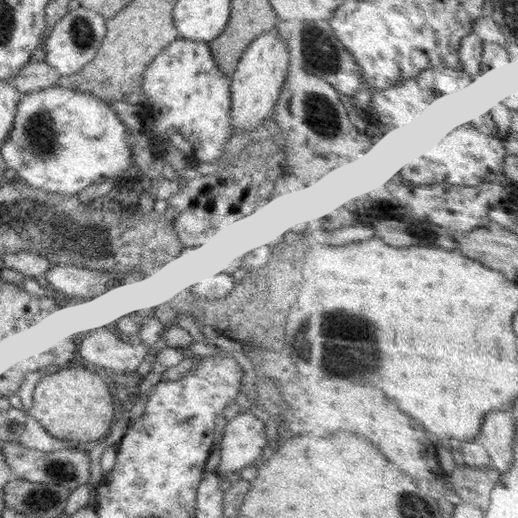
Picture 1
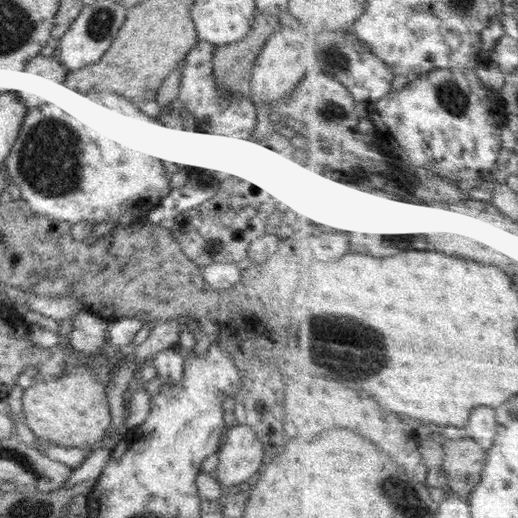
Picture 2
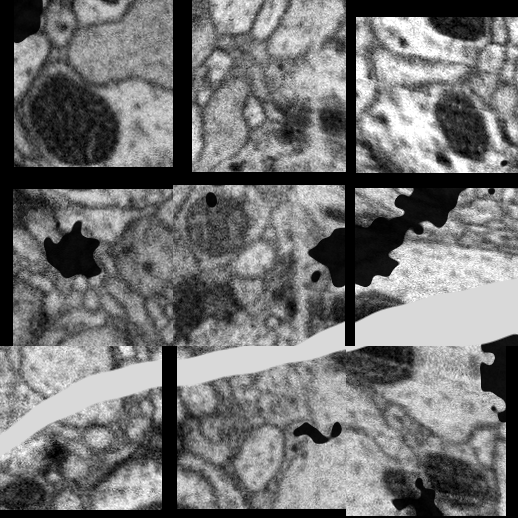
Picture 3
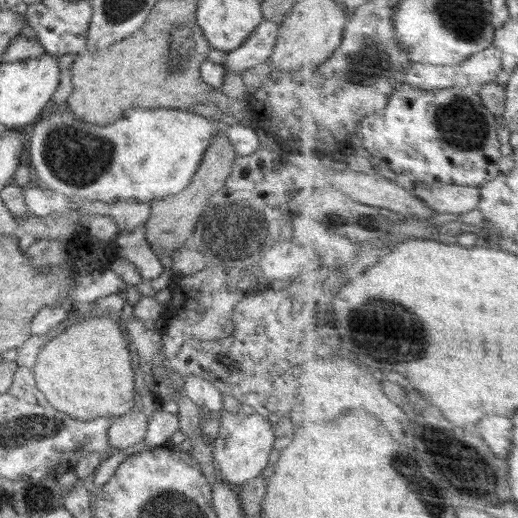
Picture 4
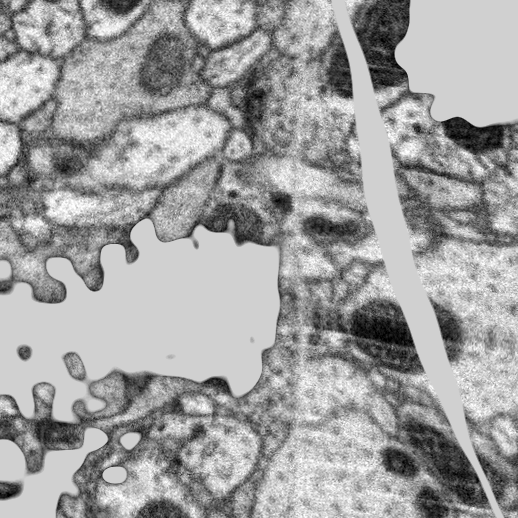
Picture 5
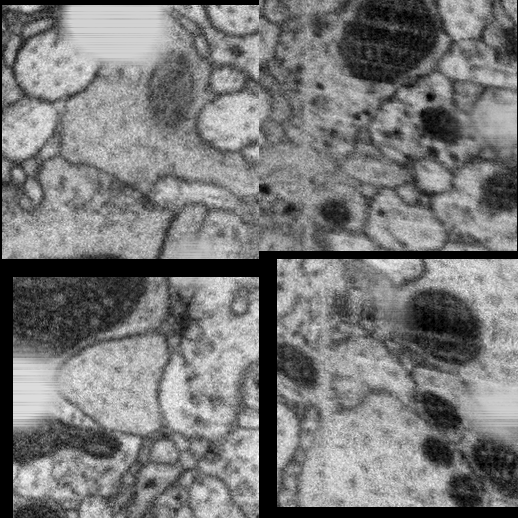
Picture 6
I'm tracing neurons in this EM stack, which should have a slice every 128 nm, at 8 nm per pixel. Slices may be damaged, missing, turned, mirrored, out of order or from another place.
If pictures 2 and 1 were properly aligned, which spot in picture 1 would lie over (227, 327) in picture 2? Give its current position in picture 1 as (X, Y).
(234, 334)

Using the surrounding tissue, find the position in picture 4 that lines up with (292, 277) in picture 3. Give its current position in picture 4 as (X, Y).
(300, 283)

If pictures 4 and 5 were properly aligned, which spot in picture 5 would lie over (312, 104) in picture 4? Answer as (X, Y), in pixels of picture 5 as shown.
(304, 107)

